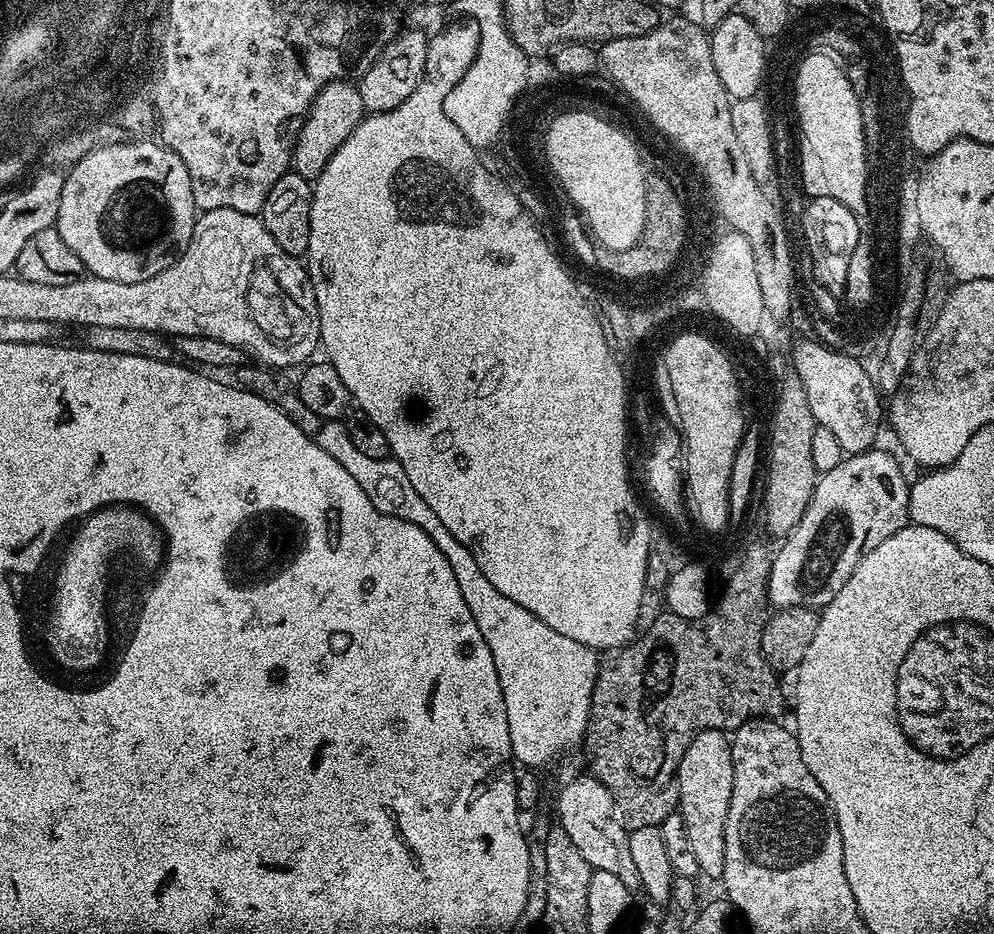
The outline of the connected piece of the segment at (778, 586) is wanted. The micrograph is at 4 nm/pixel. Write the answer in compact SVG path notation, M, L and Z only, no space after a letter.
M880 446L845 455L834 470L823 473L801 521L783 537L784 545L775 549L768 579L769 605L776 610L826 607L874 546L908 527L909 487L899 462Z

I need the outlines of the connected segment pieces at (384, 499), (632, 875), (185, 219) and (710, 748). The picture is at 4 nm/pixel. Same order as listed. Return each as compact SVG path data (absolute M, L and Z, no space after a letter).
M340 420L321 423L314 439L318 446L322 446L322 450L326 450L326 454L330 454L330 458L346 466L350 478L354 478L354 482L362 486L365 498L376 507L377 512L417 524L432 539L434 546L442 550L446 562L450 562L450 570L454 570L454 578L458 581L458 590L462 590L466 607L470 609L470 614L474 614L474 622L478 622L478 630L482 630L482 638L486 638L486 646L490 646L490 654L494 658L494 670L498 670L498 682L502 686L502 698L506 702L506 722L510 726L510 746L515 763L540 768L543 764L550 763L555 756L578 747L583 740L585 743L596 675L600 672L602 663L601 657L596 657L599 656L597 649L586 646L582 642L574 642L574 638L566 638L565 633L554 630L554 626L546 626L542 618L530 614L530 610L510 602L506 594L494 590L494 586L490 586L490 578L482 574L472 551L462 546L462 542L458 542L454 534L446 530L446 525L440 521L438 514L434 514L434 510L426 506L422 494L414 490L410 478L406 478L406 470L402 470L402 466L395 458L366 458L366 454L358 454L358 450L354 450L354 446L348 441L345 425Z
M595 778L588 780L572 780L560 792L556 800L556 808L560 811L559 827L570 834L574 846L582 850L582 858L597 872L614 874L626 882L626 886L636 890L640 888L638 870L630 858L629 829L623 812L610 794L610 790L602 781Z
M132 138L128 141L130 141L129 144L101 143L99 148L87 152L79 162L67 169L54 225L56 233L62 238L62 242L66 242L66 246L70 246L70 250L74 250L74 254L78 254L78 258L82 258L85 273L98 278L106 278L110 282L146 282L146 278L154 278L154 274L162 274L162 270L166 270L166 266L174 263L180 257L184 247L190 242L198 219L194 190L190 182L190 170L186 170L186 162L182 162L182 158L178 158L178 154L174 154L170 149L165 148L163 143L151 144L150 141L152 140L148 138Z
M718 730L699 732L690 746L686 746L686 754L682 754L675 782L680 793L678 811L682 822L686 822L686 835L690 837L700 876L719 881L726 866L726 818L730 814L730 798L734 790L731 739Z

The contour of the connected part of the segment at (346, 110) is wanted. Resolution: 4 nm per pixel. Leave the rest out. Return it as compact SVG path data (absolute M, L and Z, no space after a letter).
M342 79L335 80L333 84L326 84L309 108L308 115L299 125L290 164L299 176L309 182L315 181L316 177L322 174L332 155L350 138L350 134L354 134L354 130L366 115L359 87L355 83L348 83L347 79Z

